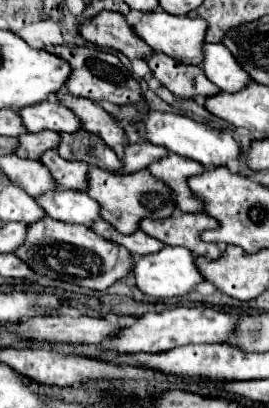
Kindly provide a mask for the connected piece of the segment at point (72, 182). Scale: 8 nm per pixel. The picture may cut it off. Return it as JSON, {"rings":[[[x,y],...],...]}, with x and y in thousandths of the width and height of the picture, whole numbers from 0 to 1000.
{"rings":[[[178,365],[171,375],[156,375],[149,395],[156,395],[156,404],[178,409],[178,419],[193,424],[193,434],[223,463],[275,463],[275,468],[320,463],[320,424],[327,424],[320,400],[245,395],[245,390],[216,385],[216,375],[201,375],[201,365]]]}

